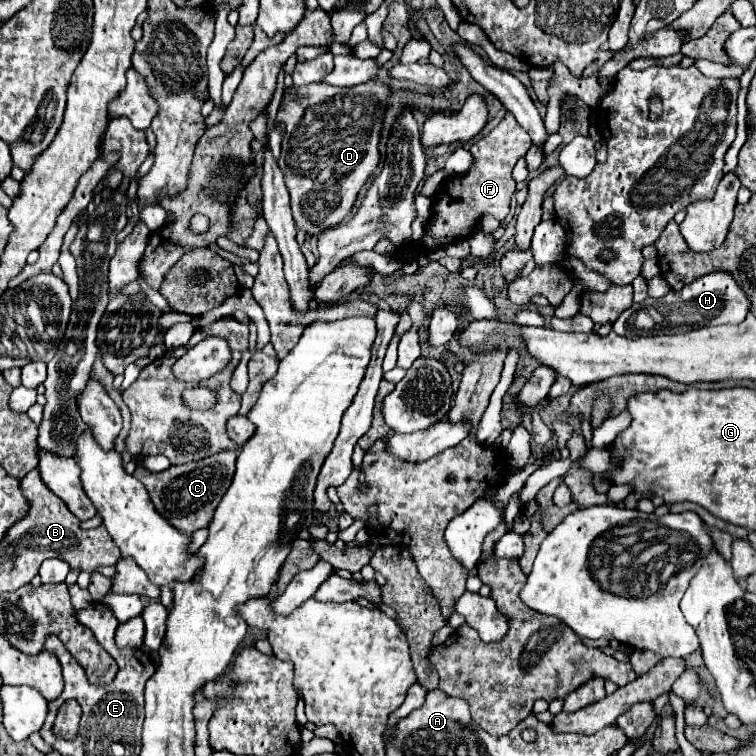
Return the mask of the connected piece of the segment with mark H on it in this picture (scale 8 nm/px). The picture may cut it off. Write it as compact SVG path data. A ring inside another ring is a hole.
M726 272L718 274L706 274L680 292L670 290L664 298L648 298L642 304L632 304L622 316L612 324L612 330L618 336L626 338L638 338L646 334L676 334L676 332L690 332L694 328L704 326L718 326L718 324L740 324L748 314L750 302L746 300L746 294Z

